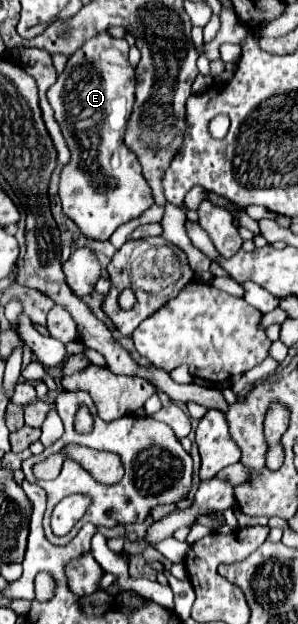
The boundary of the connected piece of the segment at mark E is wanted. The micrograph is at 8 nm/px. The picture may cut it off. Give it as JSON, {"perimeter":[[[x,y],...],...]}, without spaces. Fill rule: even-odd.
{"perimeter":[[[101,33],[89,39],[79,51],[75,51],[69,57],[65,71],[47,91],[47,99],[55,111],[55,119],[61,125],[63,137],[71,151],[71,159],[63,167],[59,179],[59,197],[63,203],[63,213],[69,219],[73,219],[87,237],[99,241],[107,241],[119,225],[139,217],[145,209],[153,205],[151,189],[141,173],[141,165],[135,153],[123,143],[127,119],[135,103],[135,69],[131,67],[127,53],[129,45],[125,39],[113,39],[107,33]],[[81,167],[91,167],[93,171],[85,173]]]}

